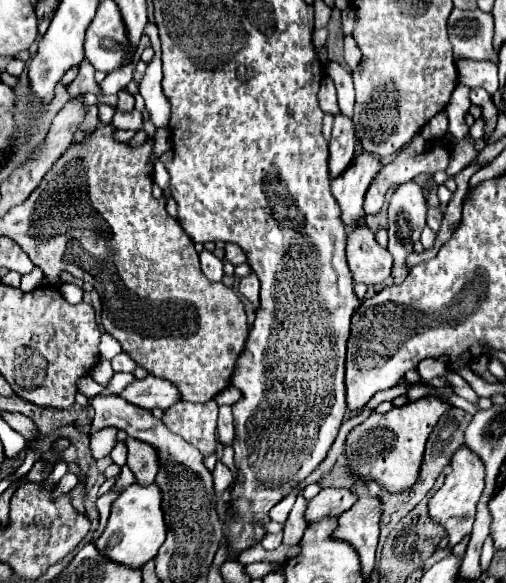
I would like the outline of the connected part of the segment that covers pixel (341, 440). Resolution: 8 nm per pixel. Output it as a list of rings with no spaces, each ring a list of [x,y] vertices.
[[[373,410],[364,411],[360,415],[342,423],[338,436],[333,442],[325,460],[313,473],[311,473],[297,486],[295,490],[296,493],[299,493],[301,490],[305,489],[309,484],[317,482],[318,479],[320,479],[324,474],[330,473],[332,469],[340,463],[344,456],[345,442],[350,430],[366,420],[366,418],[368,418],[372,412]]]

